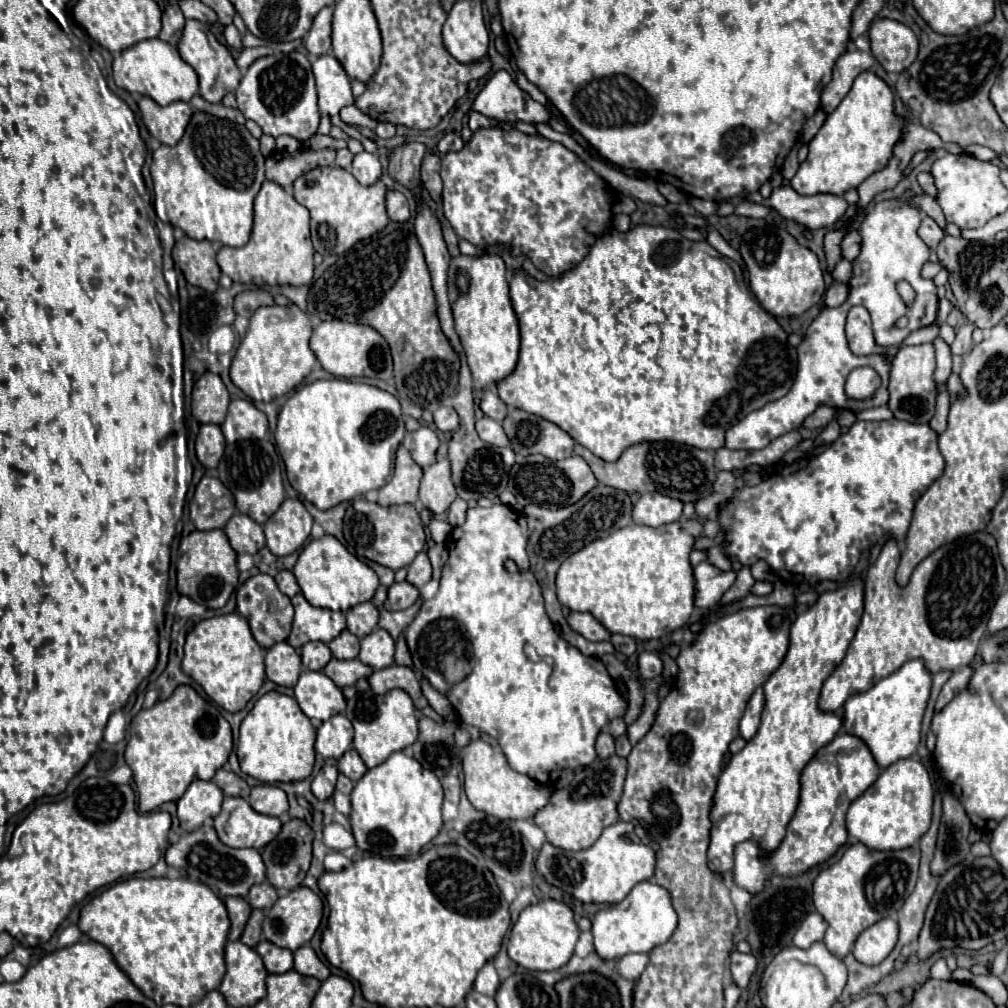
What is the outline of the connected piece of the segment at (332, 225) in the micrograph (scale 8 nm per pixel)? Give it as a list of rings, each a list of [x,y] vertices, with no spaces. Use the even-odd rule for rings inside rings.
[[[315,168],[315,172],[307,172],[301,176],[293,186],[293,196],[299,204],[307,206],[311,214],[311,240],[315,252],[329,256],[329,254],[343,254],[353,248],[357,242],[371,238],[373,234],[381,232],[387,226],[387,210],[385,198],[387,188],[383,182],[373,184],[371,188],[361,186],[355,176],[343,168]]]

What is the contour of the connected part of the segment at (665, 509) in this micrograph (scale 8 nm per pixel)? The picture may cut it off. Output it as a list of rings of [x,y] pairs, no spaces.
[[[649,492],[643,494],[633,506],[633,522],[657,528],[679,520],[681,510],[683,504],[679,500],[671,500],[669,496],[663,496],[659,492]]]

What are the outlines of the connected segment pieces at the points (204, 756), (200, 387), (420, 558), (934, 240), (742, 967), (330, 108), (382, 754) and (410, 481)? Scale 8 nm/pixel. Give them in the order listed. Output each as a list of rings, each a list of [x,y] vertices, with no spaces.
[[[177,686],[167,700],[157,702],[149,710],[141,710],[131,720],[125,762],[133,770],[138,809],[151,812],[165,802],[179,800],[193,778],[211,780],[227,762],[232,749],[231,728],[219,710],[191,686]]]
[[[205,372],[193,386],[191,412],[201,424],[223,424],[229,406],[229,392],[217,374]]]
[[[419,552],[417,558],[409,564],[407,568],[407,582],[413,584],[415,588],[423,588],[431,580],[431,562],[427,558],[427,552]]]
[[[925,216],[923,222],[921,222],[921,228],[919,228],[919,236],[921,236],[921,240],[923,240],[931,250],[935,250],[935,248],[939,246],[939,242],[941,242],[947,234],[945,234],[945,230],[943,230],[933,218]]]
[[[737,950],[731,952],[731,978],[739,988],[747,988],[753,970],[755,958],[751,954],[739,954]]]
[[[333,54],[319,56],[317,60],[313,60],[313,74],[317,82],[319,110],[323,114],[329,114],[331,118],[339,116],[339,110],[343,106],[355,102],[351,94],[351,82]]]
[[[371,690],[357,692],[355,698],[347,700],[345,716],[351,720],[355,728],[353,746],[359,752],[361,760],[367,764],[367,768],[375,768],[383,764],[393,752],[405,750],[417,740],[415,708],[411,698],[403,690],[387,692],[387,696],[375,696]]]
[[[399,446],[395,456],[393,476],[383,488],[379,488],[377,504],[381,506],[415,504],[421,476],[423,476],[423,470],[419,468],[419,464],[415,464],[415,460],[411,460],[409,450],[405,446]]]

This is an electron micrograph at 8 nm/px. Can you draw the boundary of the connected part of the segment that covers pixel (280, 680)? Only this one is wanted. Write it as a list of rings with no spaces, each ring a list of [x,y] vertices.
[[[279,642],[267,650],[265,668],[267,668],[267,678],[271,682],[293,688],[299,680],[299,674],[303,672],[301,654],[287,642]]]

